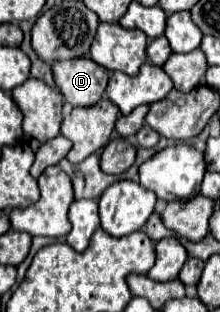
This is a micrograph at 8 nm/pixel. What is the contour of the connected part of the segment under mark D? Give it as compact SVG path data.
M75 57L71 61L59 61L51 65L53 79L63 97L73 105L95 105L109 81L109 71L91 61L89 57Z

